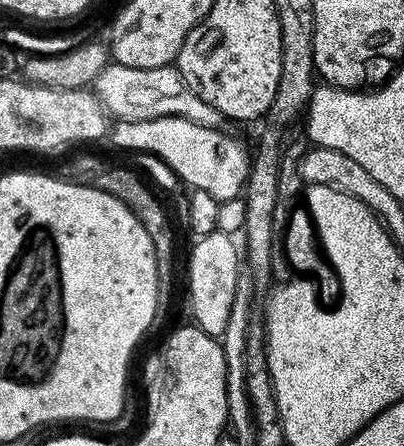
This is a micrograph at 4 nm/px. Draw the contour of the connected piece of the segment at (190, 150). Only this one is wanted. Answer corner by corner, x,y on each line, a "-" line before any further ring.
157,117
147,121
118,121
113,126
112,137
122,149
139,149
142,153
155,153
176,176
190,184
191,190
199,189
208,191
208,195
215,197
218,202
224,202
239,196
246,188
250,179
251,154
246,154
246,149
230,133
225,133
225,128
212,125
192,123
183,117

